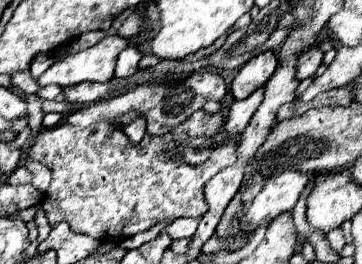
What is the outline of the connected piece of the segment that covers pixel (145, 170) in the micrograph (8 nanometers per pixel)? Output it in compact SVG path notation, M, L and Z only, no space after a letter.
M203 109L193 113L185 123L177 125L169 135L155 137L155 135L145 135L141 143L133 145L123 129L113 127L113 123L95 123L93 127L69 127L67 123L59 123L53 129L43 129L31 143L27 159L39 161L47 165L53 171L53 179L49 183L41 207L47 215L47 221L51 227L55 227L61 221L67 221L73 233L83 233L89 237L95 237L99 241L107 239L119 239L119 237L131 237L141 231L151 229L159 221L167 219L177 219L177 217L201 217L207 211L205 199L203 199L203 185L217 175L223 167L231 165L237 155L235 155L235 145L233 143L221 143L217 149L211 151L211 157L201 163L201 165L189 165L185 161L171 159L171 141L173 143L183 143L191 135L217 135L223 127L223 113L205 113Z

